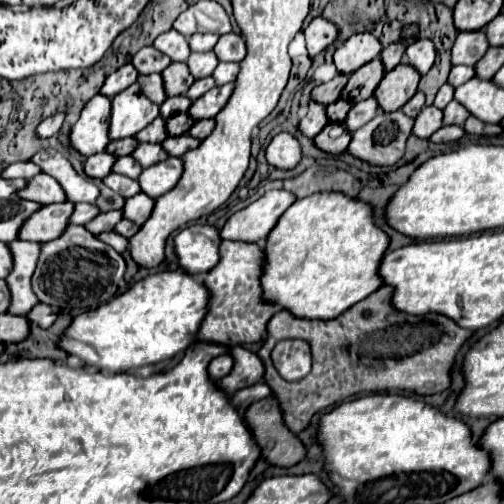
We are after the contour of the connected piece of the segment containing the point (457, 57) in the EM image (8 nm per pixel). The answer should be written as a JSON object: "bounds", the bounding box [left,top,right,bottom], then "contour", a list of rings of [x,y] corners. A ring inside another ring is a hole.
{"bounds":[452,30,488,66],"contour":[[[478,30],[478,32],[460,32],[454,46],[452,46],[452,64],[466,64],[466,66],[474,66],[482,54],[488,50],[488,40],[486,40],[486,32]]]}

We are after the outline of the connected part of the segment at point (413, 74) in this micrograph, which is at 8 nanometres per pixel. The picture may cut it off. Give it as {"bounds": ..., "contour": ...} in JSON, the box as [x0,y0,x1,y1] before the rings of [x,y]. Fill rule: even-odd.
{"bounds":[374,64,420,112],"contour":[[[398,64],[394,70],[386,72],[378,88],[374,90],[374,96],[384,112],[400,110],[402,104],[406,104],[418,90],[420,74],[410,68],[410,64]]]}

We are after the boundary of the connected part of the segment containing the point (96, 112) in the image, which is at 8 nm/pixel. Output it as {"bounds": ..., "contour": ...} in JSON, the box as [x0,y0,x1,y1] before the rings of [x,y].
{"bounds":[70,94,112,156],"contour":[[[96,94],[84,106],[78,122],[72,126],[72,132],[70,132],[70,142],[80,154],[92,156],[96,152],[102,152],[108,146],[110,112],[112,112],[112,102],[102,94]]]}

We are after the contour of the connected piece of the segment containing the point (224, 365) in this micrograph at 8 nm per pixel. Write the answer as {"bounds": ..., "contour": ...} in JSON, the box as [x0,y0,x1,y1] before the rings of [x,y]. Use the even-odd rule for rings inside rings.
{"bounds":[208,354,234,380],"contour":[[[224,354],[224,356],[218,356],[210,362],[208,366],[208,374],[212,380],[220,380],[222,376],[228,376],[230,374],[230,368],[234,366],[234,360],[230,354]]]}

